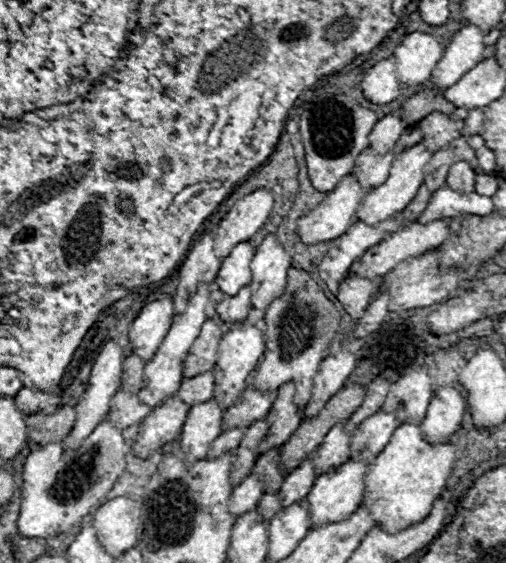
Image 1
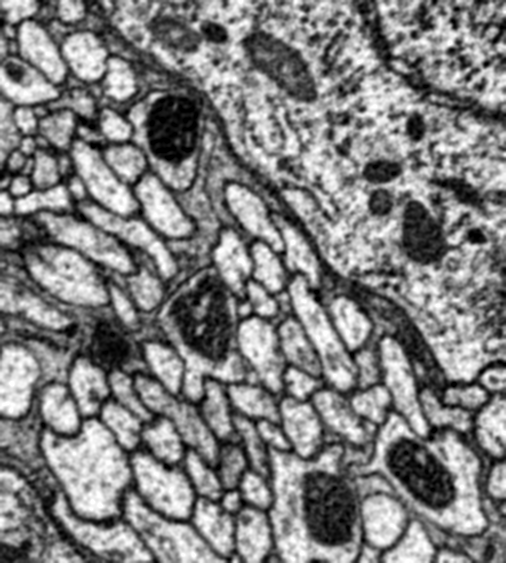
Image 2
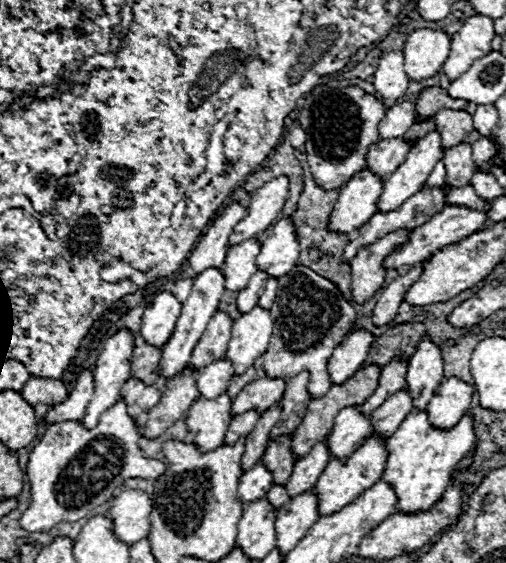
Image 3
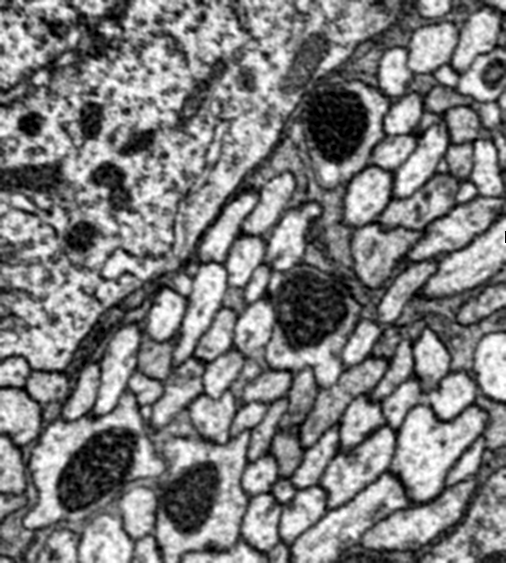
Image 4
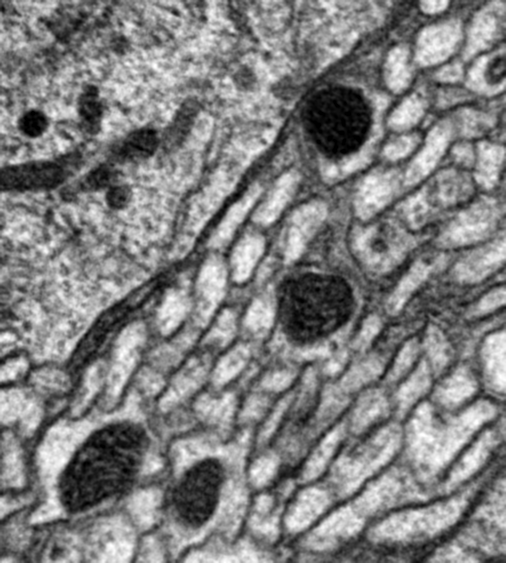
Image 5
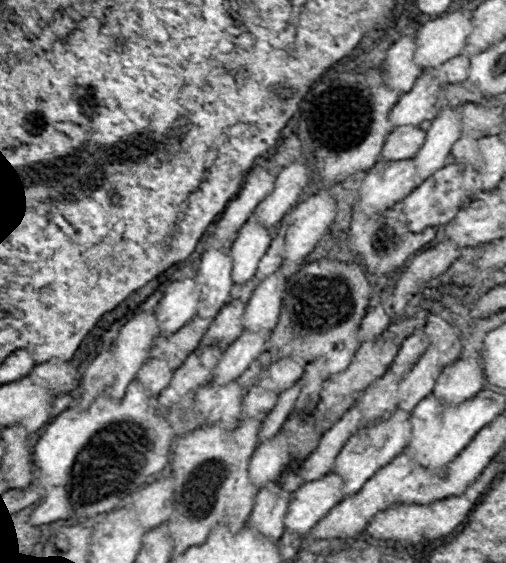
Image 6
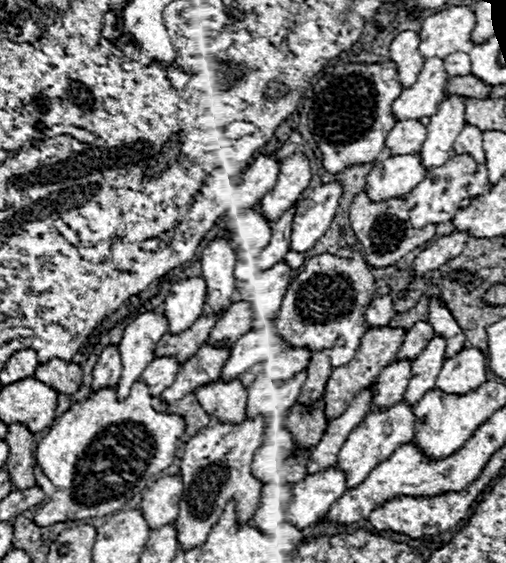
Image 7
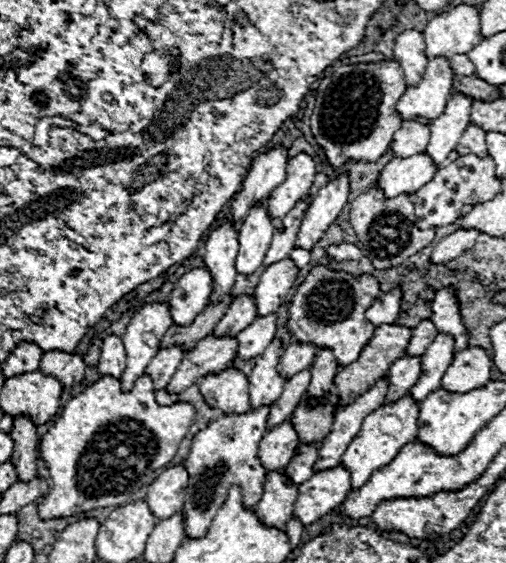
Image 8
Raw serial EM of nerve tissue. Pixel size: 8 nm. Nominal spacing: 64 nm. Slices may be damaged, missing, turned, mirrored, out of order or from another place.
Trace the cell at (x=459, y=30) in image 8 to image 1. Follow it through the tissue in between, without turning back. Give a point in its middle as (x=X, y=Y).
(x=416, y=55)

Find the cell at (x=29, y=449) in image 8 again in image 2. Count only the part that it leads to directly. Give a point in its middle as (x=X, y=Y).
(x=505, y=482)

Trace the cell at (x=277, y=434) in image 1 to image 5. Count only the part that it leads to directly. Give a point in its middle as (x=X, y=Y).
(x=307, y=388)

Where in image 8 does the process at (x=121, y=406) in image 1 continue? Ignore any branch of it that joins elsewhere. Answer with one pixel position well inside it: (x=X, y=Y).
(x=167, y=361)

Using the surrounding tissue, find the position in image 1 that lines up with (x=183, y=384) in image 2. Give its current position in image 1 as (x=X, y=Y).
(x=322, y=384)

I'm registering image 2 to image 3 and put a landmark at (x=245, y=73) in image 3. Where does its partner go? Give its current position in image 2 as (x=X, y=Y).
(x=260, y=73)

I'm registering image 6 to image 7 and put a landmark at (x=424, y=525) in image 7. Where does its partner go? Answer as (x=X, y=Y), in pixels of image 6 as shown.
(x=424, y=529)

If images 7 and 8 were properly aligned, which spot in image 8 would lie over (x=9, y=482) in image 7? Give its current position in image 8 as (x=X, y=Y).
(x=9, y=478)

